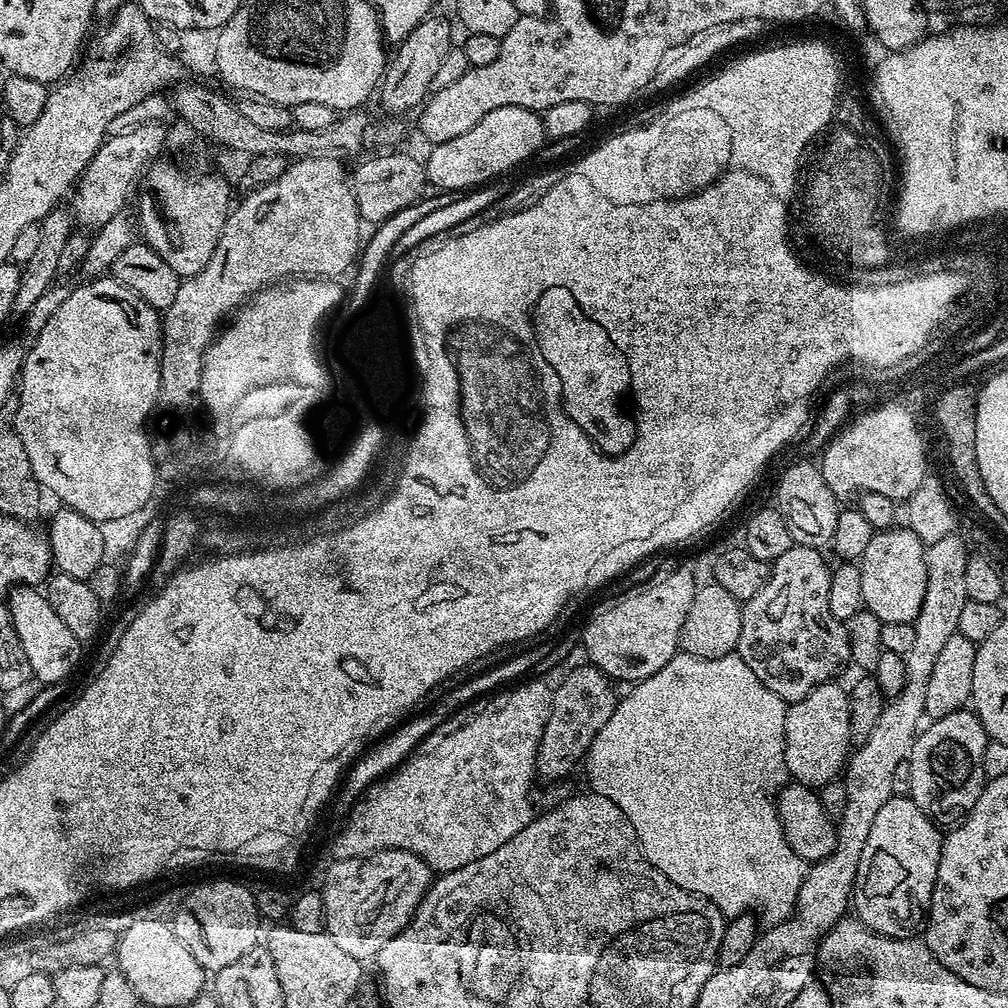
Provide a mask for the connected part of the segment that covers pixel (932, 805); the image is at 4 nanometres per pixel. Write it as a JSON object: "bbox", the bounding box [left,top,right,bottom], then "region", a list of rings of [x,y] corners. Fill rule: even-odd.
{"bbox":[906,710,988,826],"region":[[[971,710],[946,714],[946,718],[933,720],[927,726],[929,728],[925,727],[912,741],[906,756],[910,768],[908,795],[937,825],[955,826],[974,810],[984,789],[984,751],[988,735]]]}

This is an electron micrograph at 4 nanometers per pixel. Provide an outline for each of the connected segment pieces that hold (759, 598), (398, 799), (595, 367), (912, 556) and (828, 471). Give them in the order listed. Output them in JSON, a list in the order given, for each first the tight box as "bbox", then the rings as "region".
[{"bbox":[735,543,849,702],"region":[[[793,543],[786,554],[771,561],[770,575],[754,598],[743,601],[741,614],[741,633],[735,651],[758,674],[761,682],[778,698],[786,702],[801,700],[818,686],[837,679],[840,667],[849,663],[848,630],[834,614],[830,614],[830,578],[832,568],[824,561],[825,553],[819,548]]]},{"bbox":[331,678,553,874],"region":[[[532,678],[517,683],[512,688],[517,687],[513,692],[508,692],[501,698],[500,705],[497,708],[488,708],[485,712],[478,713],[473,720],[468,720],[465,724],[450,729],[449,732],[446,732],[447,730],[433,732],[432,735],[426,737],[413,749],[411,755],[398,768],[372,784],[343,821],[343,824],[345,823],[344,829],[333,838],[331,859],[349,860],[359,856],[370,856],[373,852],[380,852],[383,848],[397,848],[398,850],[413,852],[418,858],[427,862],[433,873],[443,874],[458,870],[462,866],[470,866],[475,860],[486,858],[486,854],[494,854],[494,850],[498,850],[498,846],[510,842],[510,838],[514,838],[514,834],[521,832],[534,818],[534,811],[532,812],[532,779],[537,779],[538,776],[536,755],[542,738],[542,730],[546,730],[546,718],[550,718],[550,706],[552,705],[553,689],[550,684],[548,688],[546,681],[530,679]]]},{"bbox":[534,284,628,450],"region":[[[564,284],[548,290],[542,298],[542,307],[534,308],[536,319],[536,346],[542,350],[546,362],[552,363],[552,372],[558,372],[566,386],[566,400],[572,416],[586,428],[586,436],[594,448],[620,450],[628,442],[628,430],[622,416],[624,382],[626,382],[626,352],[610,339],[608,328],[584,308],[580,288]]]},{"bbox":[858,526,926,624],"region":[[[904,526],[877,531],[870,538],[870,546],[866,546],[858,561],[862,574],[862,598],[864,608],[877,616],[881,624],[913,623],[918,610],[922,610],[922,598],[926,598],[925,547],[925,543]]]},{"bbox":[818,404,926,502],"region":[[[880,404],[877,408],[865,407],[857,411],[844,427],[824,445],[819,453],[818,467],[826,486],[837,498],[855,497],[873,492],[884,494],[895,502],[905,502],[914,494],[926,475],[924,468],[924,440],[916,429],[916,420],[900,404]]]}]

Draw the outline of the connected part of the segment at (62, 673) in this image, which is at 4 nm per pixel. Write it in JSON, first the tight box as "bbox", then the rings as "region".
{"bbox":[6,584,82,686],"region":[[[22,584],[8,593],[6,603],[22,650],[26,650],[26,658],[30,658],[33,677],[37,681],[40,679],[39,683],[44,686],[68,680],[80,660],[82,641],[62,623],[58,614],[54,614],[54,606],[50,606],[47,595],[39,587]]]}

